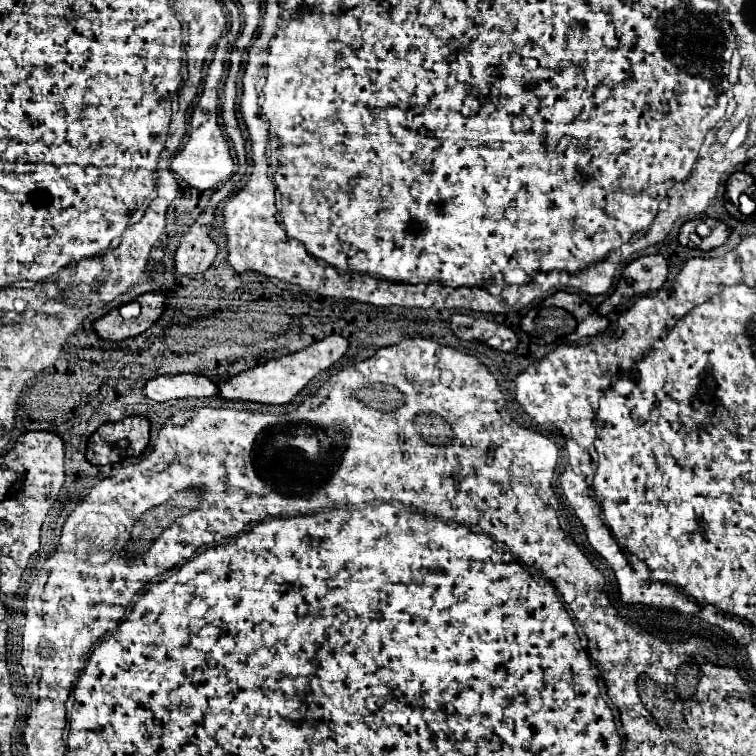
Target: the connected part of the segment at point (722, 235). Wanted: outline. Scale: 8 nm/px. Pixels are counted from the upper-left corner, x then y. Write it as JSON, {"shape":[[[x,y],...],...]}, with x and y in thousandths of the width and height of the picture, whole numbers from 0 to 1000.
{"shape":[[[931,290],[931,295],[939,300],[939,311],[926,316],[923,329],[939,332],[939,329],[955,324],[963,316],[963,303],[960,303],[960,298],[955,292],[950,292],[950,290]]]}

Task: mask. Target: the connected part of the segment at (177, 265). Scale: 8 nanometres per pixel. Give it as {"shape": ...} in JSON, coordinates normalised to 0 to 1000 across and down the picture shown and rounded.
{"shape":[[[251,303],[233,335],[230,335],[230,361],[233,364],[259,364],[270,361],[288,335],[286,321],[278,316],[278,303]]]}

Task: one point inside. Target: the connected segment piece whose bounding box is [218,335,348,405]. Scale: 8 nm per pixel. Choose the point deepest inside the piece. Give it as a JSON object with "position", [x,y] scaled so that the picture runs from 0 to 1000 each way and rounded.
{"position":[368,503]}

